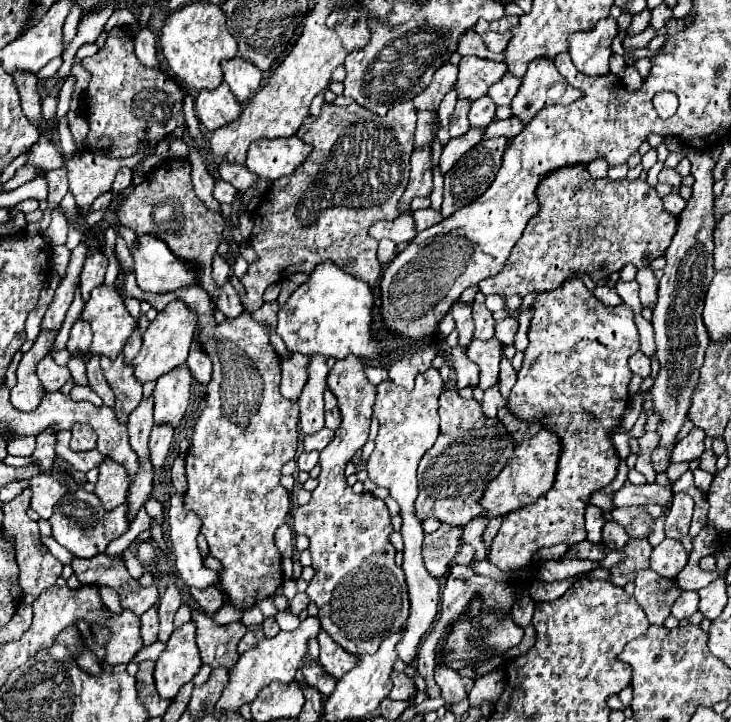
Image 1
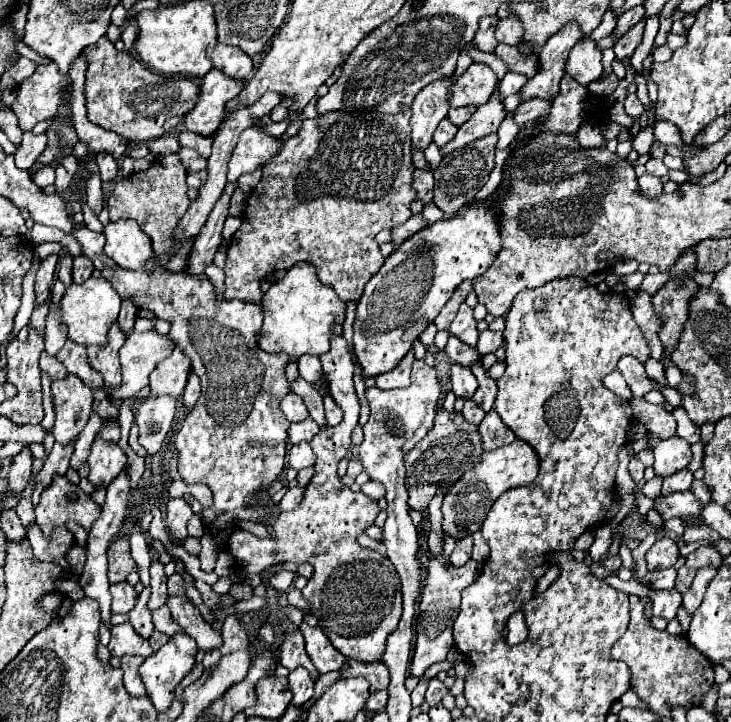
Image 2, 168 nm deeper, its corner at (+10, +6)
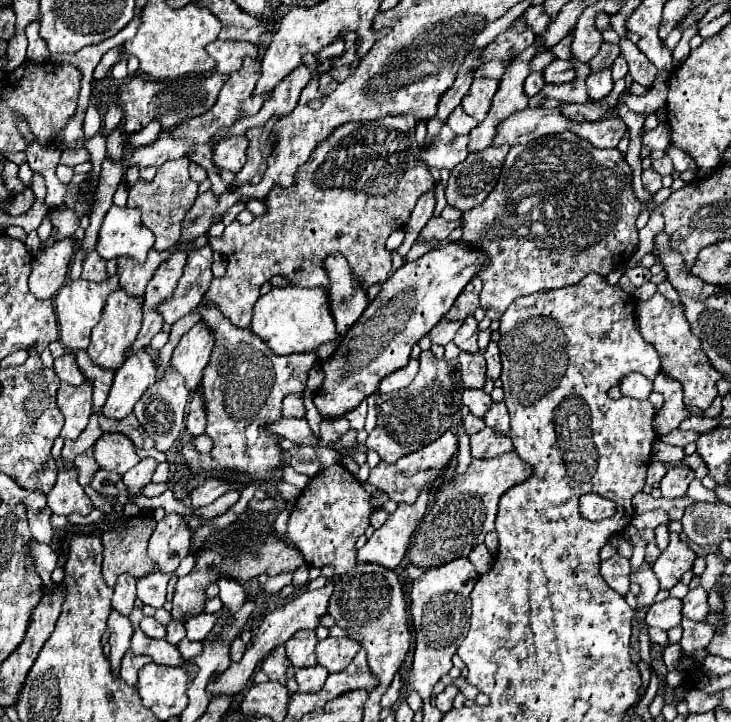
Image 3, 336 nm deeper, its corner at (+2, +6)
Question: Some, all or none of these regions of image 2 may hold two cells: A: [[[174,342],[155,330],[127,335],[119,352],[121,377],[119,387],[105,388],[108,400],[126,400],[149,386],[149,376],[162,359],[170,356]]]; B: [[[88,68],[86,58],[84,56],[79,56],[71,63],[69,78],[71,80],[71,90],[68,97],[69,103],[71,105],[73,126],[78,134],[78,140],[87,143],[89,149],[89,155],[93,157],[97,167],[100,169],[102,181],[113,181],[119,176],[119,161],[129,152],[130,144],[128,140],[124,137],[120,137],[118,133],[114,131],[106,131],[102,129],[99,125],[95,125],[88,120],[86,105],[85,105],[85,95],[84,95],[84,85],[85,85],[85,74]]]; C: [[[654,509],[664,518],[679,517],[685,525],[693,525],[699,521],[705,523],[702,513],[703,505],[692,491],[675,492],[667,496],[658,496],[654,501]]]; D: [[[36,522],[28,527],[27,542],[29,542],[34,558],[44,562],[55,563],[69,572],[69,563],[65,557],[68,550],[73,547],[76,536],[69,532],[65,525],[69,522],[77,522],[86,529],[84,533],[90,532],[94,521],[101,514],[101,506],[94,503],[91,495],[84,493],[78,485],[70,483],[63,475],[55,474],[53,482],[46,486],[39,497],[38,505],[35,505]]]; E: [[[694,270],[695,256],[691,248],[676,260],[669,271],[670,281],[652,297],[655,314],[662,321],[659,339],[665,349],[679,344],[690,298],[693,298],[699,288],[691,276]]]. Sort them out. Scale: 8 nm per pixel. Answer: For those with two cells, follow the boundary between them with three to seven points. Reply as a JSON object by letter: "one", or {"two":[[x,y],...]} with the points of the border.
{"A":"one","B":{"two":[[93,157],[102,149],[109,152],[118,161]]},"C":"one","D":{"two":[[35,523],[46,537],[52,533],[56,526],[64,526]]},"E":"one"}

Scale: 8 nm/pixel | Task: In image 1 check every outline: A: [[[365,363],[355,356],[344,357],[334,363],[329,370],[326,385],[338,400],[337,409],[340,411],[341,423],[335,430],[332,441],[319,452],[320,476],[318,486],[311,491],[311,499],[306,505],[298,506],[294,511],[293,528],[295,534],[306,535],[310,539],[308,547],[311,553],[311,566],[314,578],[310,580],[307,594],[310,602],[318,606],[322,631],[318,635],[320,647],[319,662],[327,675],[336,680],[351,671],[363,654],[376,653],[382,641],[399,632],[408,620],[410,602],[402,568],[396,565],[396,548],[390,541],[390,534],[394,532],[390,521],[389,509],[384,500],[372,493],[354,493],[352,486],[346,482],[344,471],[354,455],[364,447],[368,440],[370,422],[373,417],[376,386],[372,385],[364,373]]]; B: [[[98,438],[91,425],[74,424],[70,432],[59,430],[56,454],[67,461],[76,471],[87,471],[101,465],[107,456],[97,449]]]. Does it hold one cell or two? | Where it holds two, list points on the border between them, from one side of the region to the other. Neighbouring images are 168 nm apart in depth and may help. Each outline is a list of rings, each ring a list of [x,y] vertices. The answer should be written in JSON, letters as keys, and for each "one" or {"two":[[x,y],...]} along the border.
{"A":{"two":[[322,630],[327,632],[345,650],[359,656]]},"B":{"two":[[69,432],[68,444],[74,450],[83,451],[96,448]]}}

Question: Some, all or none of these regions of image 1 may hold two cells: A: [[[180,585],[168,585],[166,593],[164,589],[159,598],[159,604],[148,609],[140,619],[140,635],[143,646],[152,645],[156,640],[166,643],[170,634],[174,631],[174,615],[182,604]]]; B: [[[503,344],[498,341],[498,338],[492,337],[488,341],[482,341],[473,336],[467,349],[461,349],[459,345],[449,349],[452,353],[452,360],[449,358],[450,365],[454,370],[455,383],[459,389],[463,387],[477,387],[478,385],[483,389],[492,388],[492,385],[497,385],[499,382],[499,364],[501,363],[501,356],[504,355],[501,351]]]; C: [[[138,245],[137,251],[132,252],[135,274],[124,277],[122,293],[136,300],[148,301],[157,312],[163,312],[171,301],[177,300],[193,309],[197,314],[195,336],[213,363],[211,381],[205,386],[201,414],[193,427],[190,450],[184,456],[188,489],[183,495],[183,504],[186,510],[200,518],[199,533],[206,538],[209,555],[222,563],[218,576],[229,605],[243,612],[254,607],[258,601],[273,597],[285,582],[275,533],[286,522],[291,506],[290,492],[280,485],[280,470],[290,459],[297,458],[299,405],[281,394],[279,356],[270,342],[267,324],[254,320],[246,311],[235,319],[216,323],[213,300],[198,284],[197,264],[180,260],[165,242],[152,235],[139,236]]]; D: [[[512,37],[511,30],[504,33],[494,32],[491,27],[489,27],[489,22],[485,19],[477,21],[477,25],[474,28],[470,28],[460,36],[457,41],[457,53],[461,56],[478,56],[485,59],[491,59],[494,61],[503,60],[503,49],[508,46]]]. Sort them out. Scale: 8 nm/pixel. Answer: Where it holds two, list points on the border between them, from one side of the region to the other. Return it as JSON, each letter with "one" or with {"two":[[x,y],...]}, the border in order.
{"A":{"two":[[157,606],[158,623],[157,639]]},"B":{"two":[[466,350],[466,355],[479,369],[478,384]]},"C":{"two":[[135,274],[136,283],[145,292],[172,292],[177,288],[197,284]]},"D":{"two":[[473,28],[483,44],[491,52],[502,53]]}}

